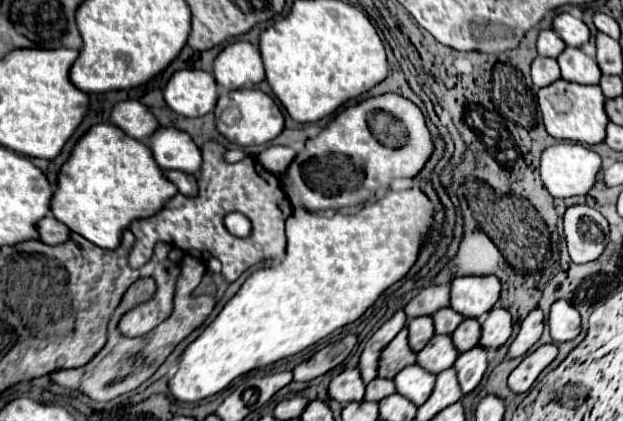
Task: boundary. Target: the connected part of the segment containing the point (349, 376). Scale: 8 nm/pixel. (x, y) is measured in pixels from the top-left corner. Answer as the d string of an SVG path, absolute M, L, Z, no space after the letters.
M347 369L347 371L339 373L329 385L329 395L335 401L339 401L341 405L347 405L353 401L363 401L365 383L363 383L361 375L357 373L357 369Z

